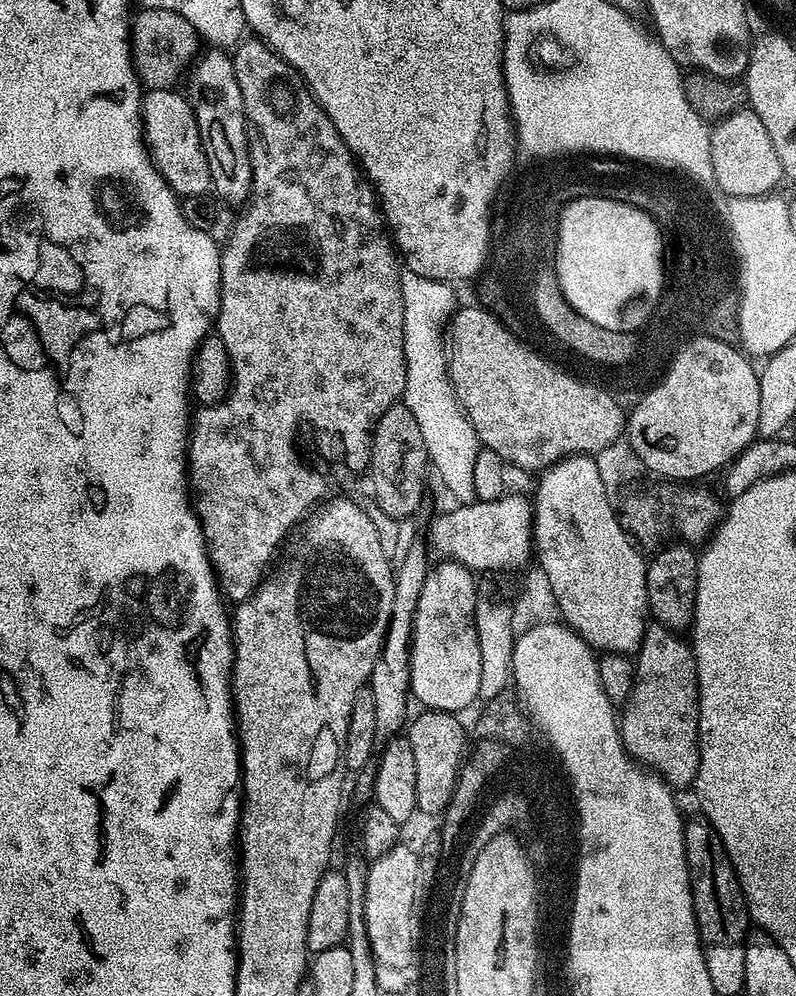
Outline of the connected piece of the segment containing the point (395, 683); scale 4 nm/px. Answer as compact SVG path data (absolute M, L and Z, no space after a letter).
M425 541L409 544L400 564L394 570L393 580L394 598L391 599L390 618L387 622L383 646L380 656L371 671L368 687L374 695L374 710L377 711L375 719L375 734L377 741L383 742L397 735L404 726L408 713L408 700L410 704L409 686L409 650L411 648L414 610L417 609L418 594L422 592L422 585L430 567L428 546Z

